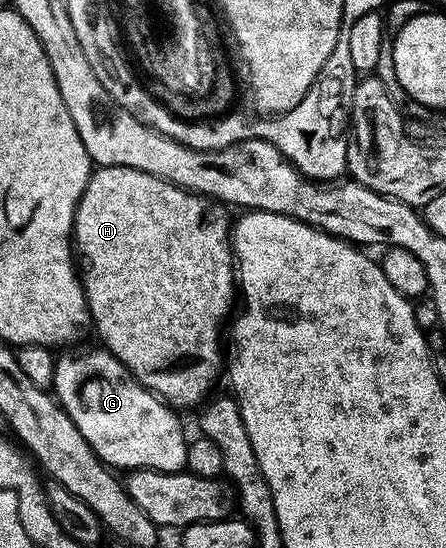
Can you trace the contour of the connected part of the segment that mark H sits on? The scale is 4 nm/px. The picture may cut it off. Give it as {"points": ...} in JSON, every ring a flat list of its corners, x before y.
{"points":[[98,167,97,170,91,174,88,185,84,189,84,193,80,197,78,202,78,208,74,214,74,238,72,240,77,254,86,258,86,275,84,271,84,286,86,289,86,304,90,306,90,322,93,330,98,330,98,335,102,338,100,341,101,346,113,354,116,358,122,362,127,369,130,370,134,378,151,391,154,395,157,395,159,399,165,401,170,407,174,409,181,409,180,407,194,407,197,408,199,404,203,402,215,390,214,382,218,379,218,374,223,374,224,371,224,355,222,359,222,322,226,318,231,318,232,312,236,307,236,264,234,261,234,253,232,250,232,219,229,214,218,215,218,219,210,219,210,211,206,211,206,196,196,195,193,191,183,191,182,188,172,185,171,183,165,183,160,177,152,177,148,173,140,173,136,169,128,169,127,167]]}

